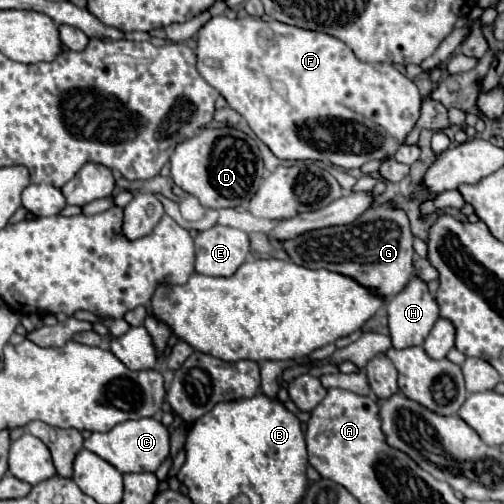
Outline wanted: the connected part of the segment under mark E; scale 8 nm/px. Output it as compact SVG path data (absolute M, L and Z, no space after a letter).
M212 227L194 237L196 273L212 277L232 277L248 259L248 235L232 227Z

